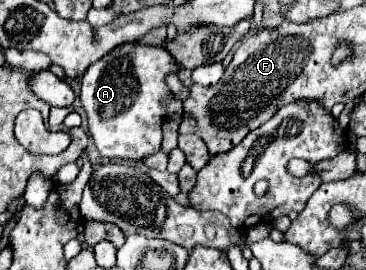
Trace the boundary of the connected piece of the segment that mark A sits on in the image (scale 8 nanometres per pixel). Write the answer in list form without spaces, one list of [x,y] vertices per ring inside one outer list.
[[[123,43],[89,65],[81,79],[81,105],[89,117],[89,131],[102,157],[142,156],[161,149],[161,125],[167,119],[163,99],[171,95],[165,83],[169,73],[179,73],[177,59],[163,47]]]

